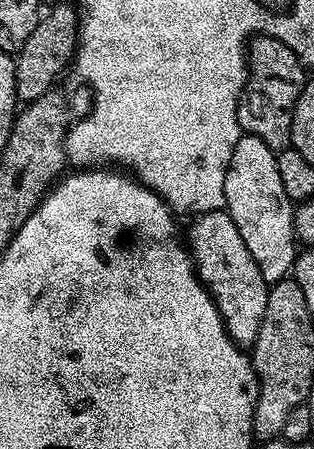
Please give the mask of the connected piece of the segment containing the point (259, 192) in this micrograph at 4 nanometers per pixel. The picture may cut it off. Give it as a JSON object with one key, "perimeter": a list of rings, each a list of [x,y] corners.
{"perimeter":[[[240,134],[225,173],[225,210],[233,217],[233,225],[237,225],[253,261],[257,261],[257,269],[261,269],[261,277],[269,285],[292,274],[297,254],[295,207],[285,193],[277,163],[276,152],[261,137]]]}

